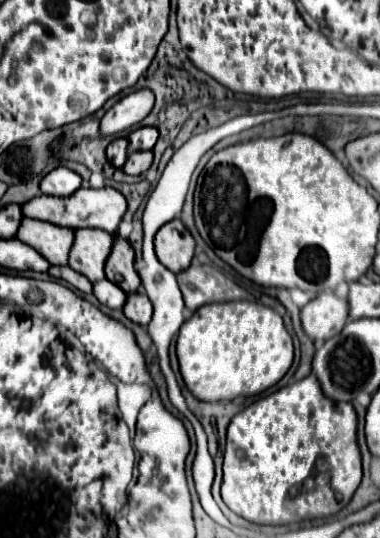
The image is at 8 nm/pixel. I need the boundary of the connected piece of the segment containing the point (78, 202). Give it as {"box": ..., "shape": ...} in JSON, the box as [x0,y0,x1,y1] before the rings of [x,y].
{"box":[21,186,127,234],"shape":[[[103,186],[103,188],[79,188],[77,192],[73,192],[71,196],[63,198],[63,196],[35,196],[29,202],[25,202],[21,206],[23,214],[27,218],[35,218],[35,220],[45,220],[57,226],[67,226],[67,228],[101,228],[109,234],[117,232],[117,226],[127,210],[127,202],[125,196],[121,192],[117,192],[111,186]]]}

